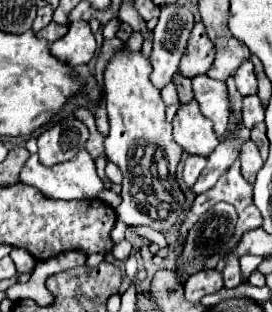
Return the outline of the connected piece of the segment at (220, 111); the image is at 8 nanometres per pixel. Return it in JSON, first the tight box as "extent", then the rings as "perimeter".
{"extent":[192,74,230,136],"perimeter":[[[202,74],[192,80],[192,86],[194,86],[194,98],[200,104],[202,114],[214,122],[216,134],[222,136],[222,132],[226,130],[228,114],[230,114],[226,82],[218,82]]]}

